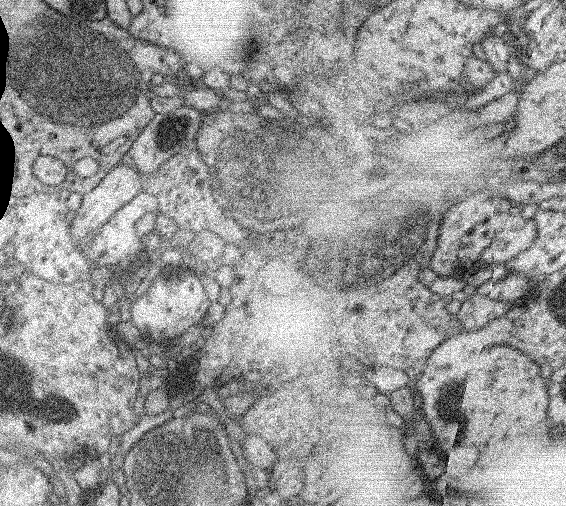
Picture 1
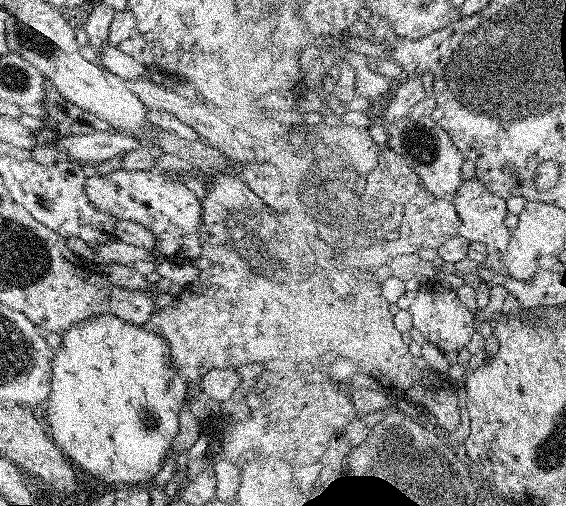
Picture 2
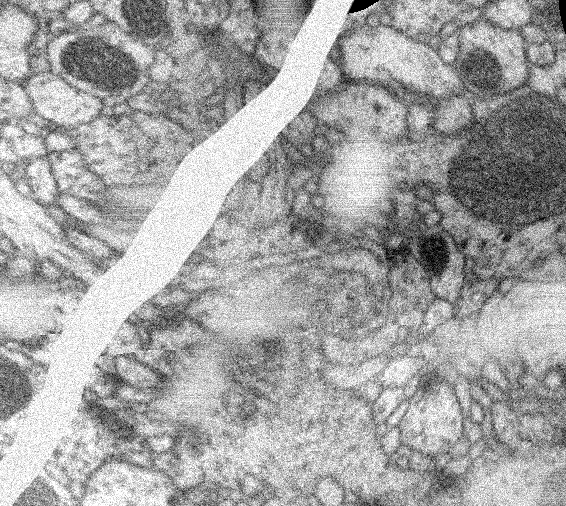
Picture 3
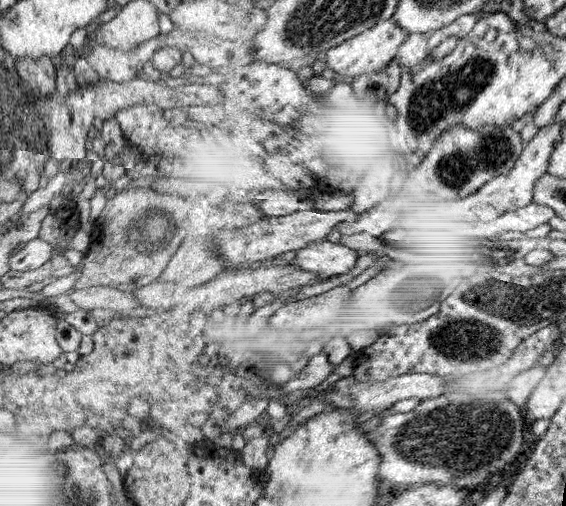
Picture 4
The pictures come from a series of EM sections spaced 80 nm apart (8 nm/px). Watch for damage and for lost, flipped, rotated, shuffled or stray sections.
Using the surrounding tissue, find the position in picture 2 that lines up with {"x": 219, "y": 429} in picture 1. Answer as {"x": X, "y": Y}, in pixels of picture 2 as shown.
{"x": 383, "y": 427}

